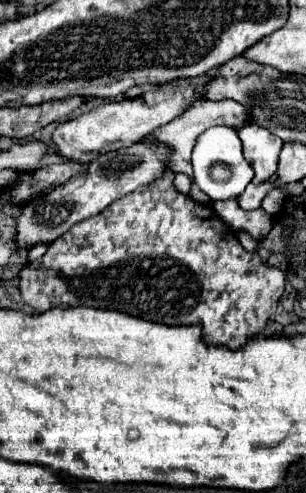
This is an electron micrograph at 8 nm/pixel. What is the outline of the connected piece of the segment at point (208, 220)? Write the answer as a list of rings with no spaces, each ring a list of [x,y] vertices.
[[[165,170],[161,178],[157,178],[153,184],[149,186],[141,186],[137,188],[135,192],[129,192],[129,196],[123,196],[115,202],[109,204],[109,208],[105,208],[105,212],[99,212],[97,216],[89,218],[89,220],[83,220],[83,222],[77,222],[71,226],[71,230],[67,230],[61,238],[57,238],[53,244],[49,244],[47,252],[27,264],[21,272],[19,272],[19,290],[21,290],[21,296],[23,296],[23,302],[29,304],[31,308],[35,308],[39,314],[41,312],[47,312],[49,308],[71,308],[71,306],[89,306],[89,308],[115,308],[115,310],[121,310],[121,312],[127,312],[127,314],[133,314],[133,316],[139,316],[143,320],[151,320],[151,322],[161,322],[161,324],[171,324],[171,326],[179,326],[179,324],[201,324],[203,326],[203,332],[205,332],[205,342],[209,344],[217,344],[217,346],[227,346],[231,350],[237,350],[241,348],[249,338],[257,336],[269,316],[275,312],[277,308],[277,302],[283,294],[283,288],[285,288],[285,274],[279,270],[279,268],[269,268],[267,264],[261,262],[259,254],[249,254],[237,240],[237,236],[233,234],[235,230],[229,228],[215,212],[209,204],[199,204],[195,200],[191,200],[189,196],[183,196],[181,192],[175,190],[173,186],[173,172]]]

